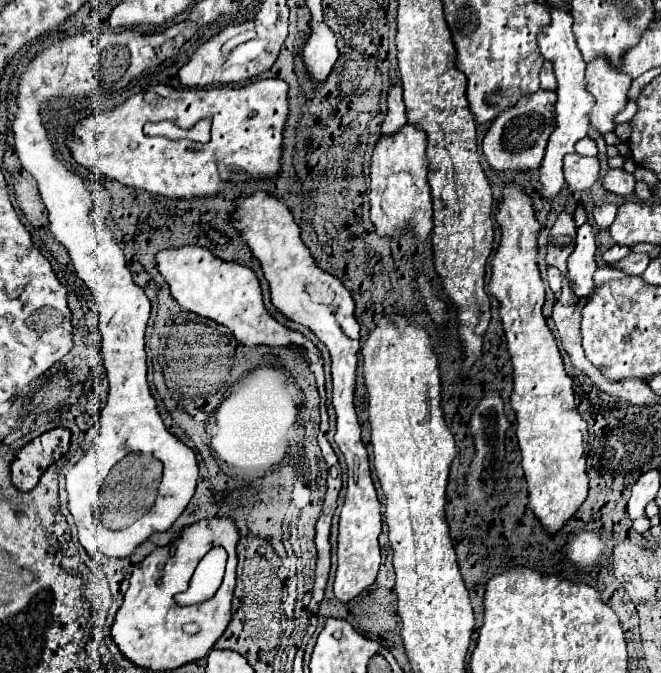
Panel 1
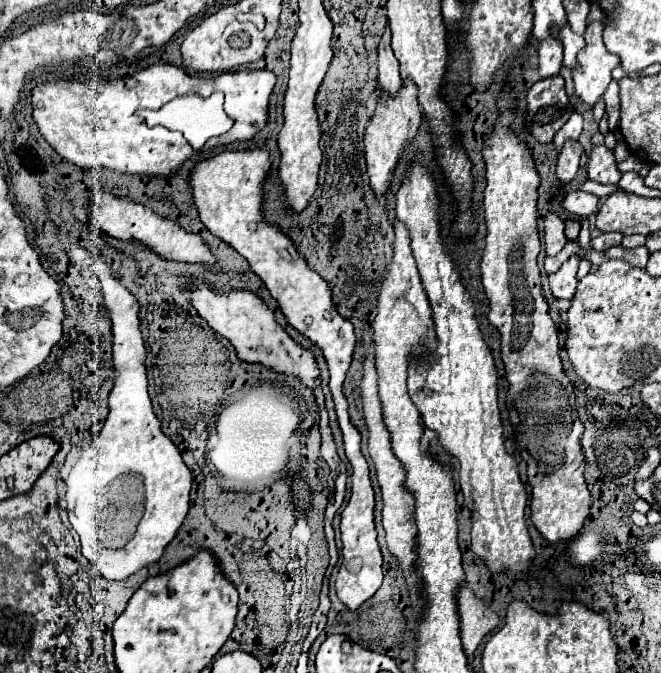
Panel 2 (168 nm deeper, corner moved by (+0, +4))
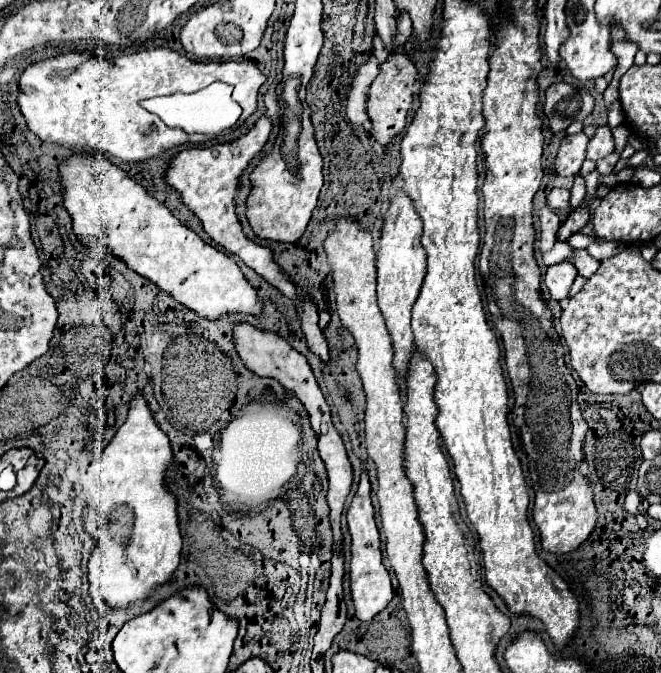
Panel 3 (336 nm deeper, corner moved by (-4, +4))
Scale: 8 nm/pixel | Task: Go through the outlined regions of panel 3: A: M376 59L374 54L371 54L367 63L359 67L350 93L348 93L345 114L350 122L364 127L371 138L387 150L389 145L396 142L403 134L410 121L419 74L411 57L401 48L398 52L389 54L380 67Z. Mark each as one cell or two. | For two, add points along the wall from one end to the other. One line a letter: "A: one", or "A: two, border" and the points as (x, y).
A: two, border (379, 67), (377, 75), (372, 80), (368, 91), (366, 111), (370, 128), (367, 130)

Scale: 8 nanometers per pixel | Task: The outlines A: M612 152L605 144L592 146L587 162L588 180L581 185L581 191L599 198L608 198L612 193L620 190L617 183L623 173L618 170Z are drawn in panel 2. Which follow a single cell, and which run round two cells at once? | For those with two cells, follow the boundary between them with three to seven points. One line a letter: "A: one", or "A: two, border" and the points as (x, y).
A: two, border (588, 178), (605, 184), (616, 184)

